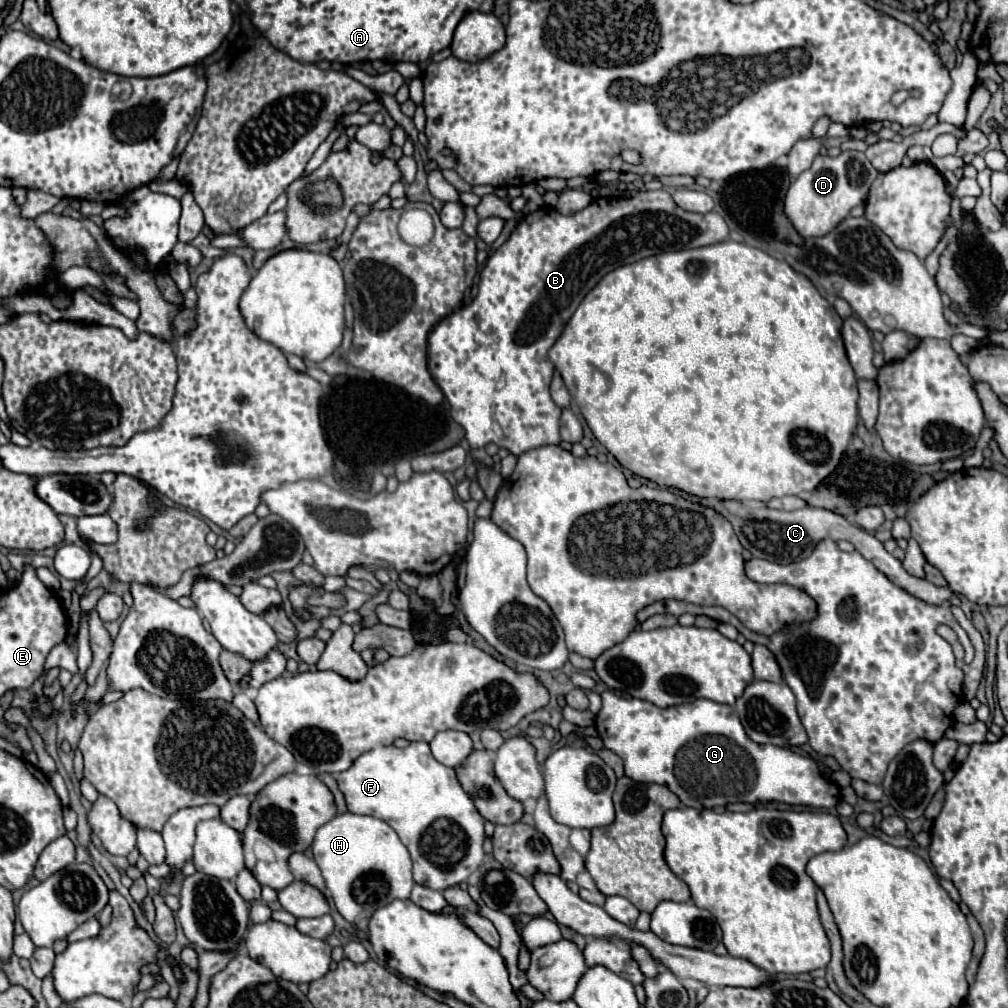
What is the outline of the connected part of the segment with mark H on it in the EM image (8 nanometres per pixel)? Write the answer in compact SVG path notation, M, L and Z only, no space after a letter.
M354 813L336 815L332 821L328 821L318 829L316 839L312 843L312 851L314 851L314 861L320 867L326 879L326 887L336 903L336 909L346 921L354 923L360 931L366 931L368 919L378 907L390 905L394 899L410 897L410 889L414 887L410 853L400 841L400 837L396 835L396 831L382 819L368 817L368 815L354 815Z

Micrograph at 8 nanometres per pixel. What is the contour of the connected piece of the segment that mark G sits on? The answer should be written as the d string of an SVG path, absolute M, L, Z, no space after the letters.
M604 691L602 693L602 709L596 715L596 729L604 741L604 747L614 751L618 757L622 757L624 761L624 769L626 769L626 777L638 781L638 783L658 783L658 785L666 785L674 795L678 795L678 799L686 805L686 807L696 807L696 809L712 809L718 805L728 805L728 803L768 803L768 801L776 801L776 803L786 803L786 805L804 805L804 807L814 807L814 809L832 809L836 807L836 803L840 801L838 789L828 783L820 771L818 765L804 757L798 755L790 749L784 747L776 747L776 745L758 745L754 741L750 741L750 737L746 737L746 731L742 729L742 723L738 721L738 715L734 713L734 709L730 705L722 705L710 699L698 699L692 703L682 703L676 707L668 707L668 709L660 709L648 701L640 701L640 699L624 699L624 697L616 697L612 691Z

